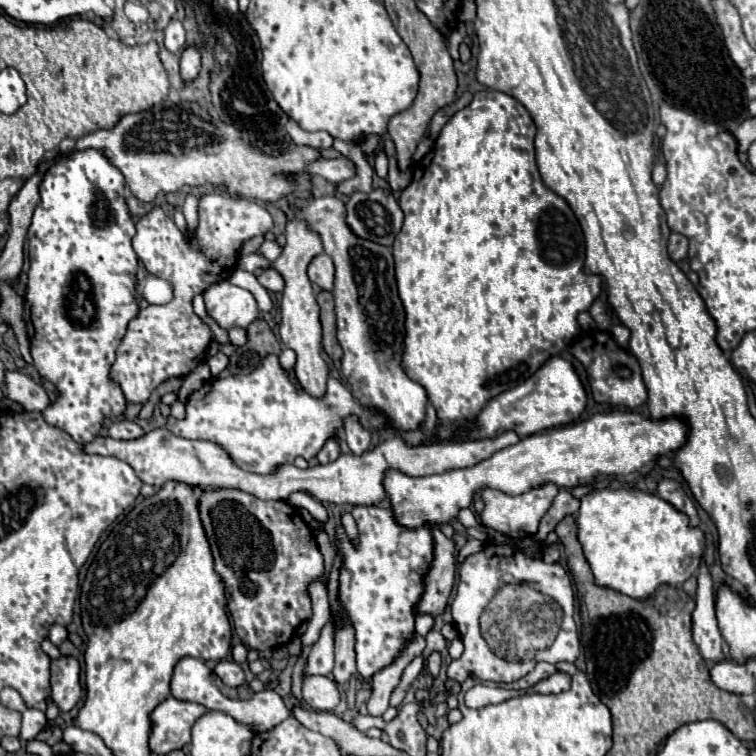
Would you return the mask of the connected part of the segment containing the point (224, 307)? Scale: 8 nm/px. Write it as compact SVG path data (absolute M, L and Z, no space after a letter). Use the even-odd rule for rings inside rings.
M230 281L214 283L204 293L204 301L206 301L208 313L224 329L248 327L260 315L254 295L248 289L232 285Z

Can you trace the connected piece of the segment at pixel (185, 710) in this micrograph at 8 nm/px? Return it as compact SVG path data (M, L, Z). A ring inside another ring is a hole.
M168 697L152 713L152 733L150 749L158 755L168 755L174 749L182 749L190 743L192 725L208 709L200 703L180 701Z

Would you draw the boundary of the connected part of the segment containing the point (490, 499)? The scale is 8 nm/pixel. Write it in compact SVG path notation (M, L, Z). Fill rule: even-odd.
M546 483L544 487L540 489L532 489L528 493L522 493L518 497L510 497L502 491L496 491L496 489L484 489L482 491L482 499L484 499L484 511L480 515L482 519L482 525L486 527L492 527L512 539L528 539L530 535L536 533L538 529L538 523L540 519L544 517L544 513L550 509L554 497L558 495L558 487L552 485L552 483Z

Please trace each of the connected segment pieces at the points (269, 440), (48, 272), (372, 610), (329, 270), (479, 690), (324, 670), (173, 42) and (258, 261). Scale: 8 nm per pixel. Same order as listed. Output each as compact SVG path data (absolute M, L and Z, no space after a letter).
M268 355L264 365L248 375L214 379L214 383L206 381L190 395L186 403L186 419L178 421L170 417L166 427L180 437L200 437L202 441L222 445L244 469L270 473L274 465L292 463L296 457L316 457L318 449L322 449L330 437L338 435L342 419L348 415L358 415L362 425L370 429L386 429L386 417L378 411L366 411L338 379L328 379L326 397L310 397L290 383L278 357Z
M86 149L60 159L48 169L40 185L40 205L34 211L28 229L28 283L26 283L26 311L30 313L30 351L36 371L60 389L60 397L48 405L42 415L52 427L66 431L78 443L94 441L104 417L118 417L126 411L126 397L116 381L110 377L110 367L116 361L116 347L120 345L128 323L140 311L140 293L136 289L138 255L130 241L134 237L134 223L128 205L122 197L124 177L110 165L98 149Z
M356 507L352 511L352 517L356 519L356 525L360 531L360 547L354 547L348 541L344 527L336 529L338 537L342 537L342 553L346 553L346 565L342 567L342 577L340 577L340 601L344 603L354 623L356 637L354 650L358 673L364 679L370 679L376 671L390 665L396 659L396 655L402 651L406 641L410 641L414 635L416 603L422 595L422 577L432 561L434 541L428 525L416 531L394 525L394 515L390 513L390 509Z
M326 253L316 255L308 265L308 277L320 289L332 291L332 287L334 287L334 263L332 263L332 259Z
M474 685L470 691L466 691L466 705L472 709L482 709L492 703L502 703L510 699L516 691L502 689L502 687L490 687L490 685Z
M326 625L304 665L304 675L330 675L334 667L334 627Z
M172 19L172 21L168 23L168 27L164 29L164 33L166 33L164 45L166 45L166 49L172 51L172 53L180 51L182 45L186 43L186 31L184 31L184 27L182 27L182 23L180 23L178 19Z
M252 253L252 255L244 255L244 257L238 261L238 267L244 269L244 271L252 271L252 269L256 269L256 265L260 265L260 267L270 267L270 261L264 259L264 257L256 257L254 253Z

